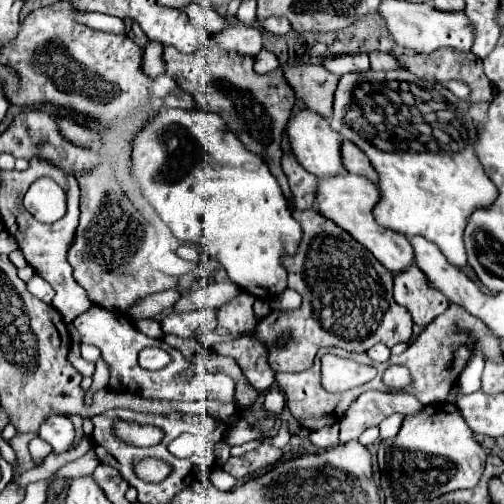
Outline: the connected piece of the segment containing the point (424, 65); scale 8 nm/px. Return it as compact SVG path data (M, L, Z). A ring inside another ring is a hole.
M444 47L440 51L432 51L430 55L408 53L398 57L398 61L420 79L432 79L438 83L460 79L468 83L472 89L472 103L494 99L496 91L482 71L482 61L472 53Z

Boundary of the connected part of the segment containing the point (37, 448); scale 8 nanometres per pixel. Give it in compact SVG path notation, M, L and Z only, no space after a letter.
M34 437L34 439L30 441L30 453L32 453L32 457L36 457L36 459L42 461L50 451L52 451L52 447L48 447L48 443L46 443L44 439Z

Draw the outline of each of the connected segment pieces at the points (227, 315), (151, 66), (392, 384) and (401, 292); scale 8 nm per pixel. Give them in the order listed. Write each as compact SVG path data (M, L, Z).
M240 293L234 301L222 305L218 309L218 325L228 329L228 335L240 337L256 325L256 315L252 311L254 297L248 293Z
M150 41L144 49L144 73L148 73L150 77L158 77L164 75L164 59L162 59L162 45Z
M393 365L383 374L383 382L391 390L402 390L409 386L412 381L406 367Z
M408 267L394 279L394 299L406 307L416 325L428 325L434 317L446 311L450 301L430 285L428 277L416 267Z

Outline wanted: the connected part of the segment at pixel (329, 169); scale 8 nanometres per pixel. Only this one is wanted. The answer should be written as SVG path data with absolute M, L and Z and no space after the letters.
M302 109L298 111L286 125L288 137L290 137L290 145L292 151L296 155L296 159L300 161L300 165L310 171L312 175L316 175L318 179L326 179L328 175L344 175L346 169L342 165L342 151L340 151L340 135L328 125L328 121L320 115L314 115L314 111L310 109Z

